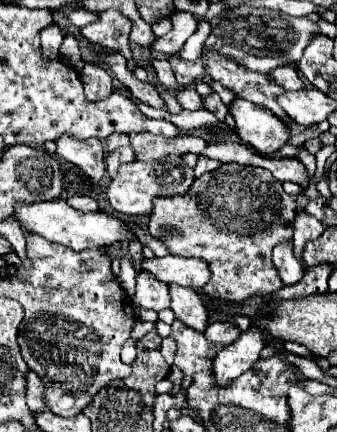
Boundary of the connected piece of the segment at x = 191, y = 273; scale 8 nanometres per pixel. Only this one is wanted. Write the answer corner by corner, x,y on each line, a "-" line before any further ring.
166,255
166,257
142,259
140,267
142,271
148,271
150,275
154,275
164,283
178,283
182,287
190,287
196,291
200,291
210,279
210,269
200,259

